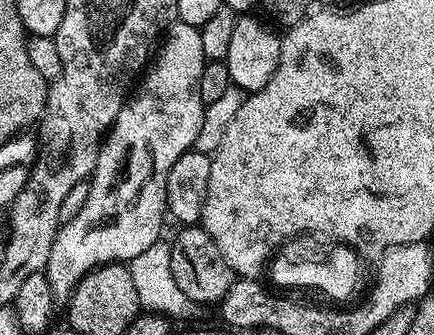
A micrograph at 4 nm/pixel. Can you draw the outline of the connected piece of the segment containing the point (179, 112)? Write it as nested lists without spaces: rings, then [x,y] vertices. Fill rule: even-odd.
[[[175,21],[166,28],[164,35],[165,39],[167,38],[166,44],[164,39],[157,48],[156,58],[153,60],[154,68],[152,63],[149,70],[141,76],[142,88],[139,89],[138,96],[136,91],[133,98],[122,104],[116,121],[107,130],[102,145],[98,148],[98,160],[94,166],[94,174],[88,180],[87,200],[84,201],[83,208],[76,217],[59,226],[58,236],[52,245],[52,253],[48,253],[44,273],[48,277],[48,285],[52,285],[55,304],[69,304],[78,283],[88,272],[95,271],[105,263],[129,264],[131,259],[144,253],[148,245],[159,242],[162,218],[165,220],[168,215],[166,210],[168,169],[176,165],[176,157],[193,148],[206,112],[200,97],[200,73],[208,62],[204,45],[200,41],[199,28]]]

